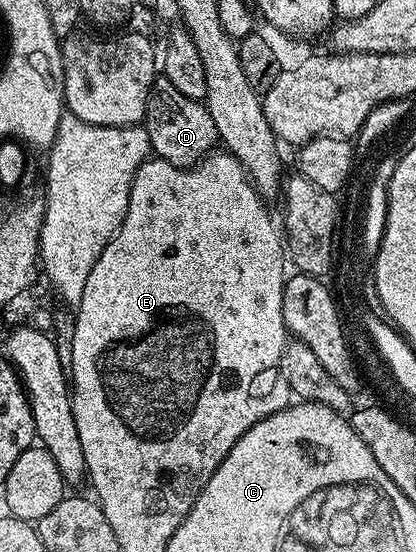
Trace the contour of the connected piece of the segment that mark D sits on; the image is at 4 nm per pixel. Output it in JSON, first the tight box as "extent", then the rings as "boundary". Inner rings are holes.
{"extent":[143,75,219,169],"boundary":[[[163,75],[153,78],[153,90],[147,99],[143,124],[149,136],[150,150],[160,160],[169,161],[180,169],[200,165],[203,158],[208,157],[219,145],[215,119],[211,119],[209,110],[200,100],[183,95],[183,91],[175,91],[175,83]]]}

